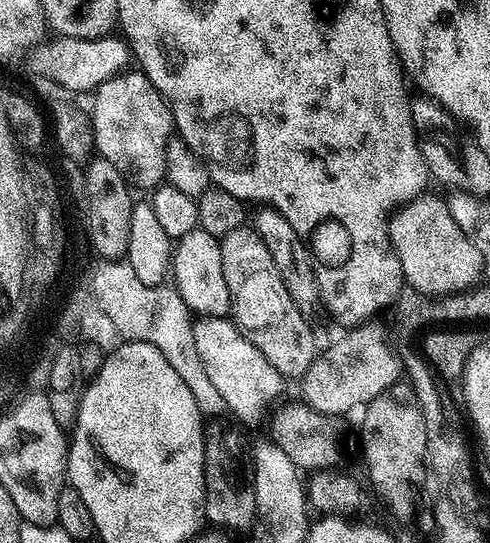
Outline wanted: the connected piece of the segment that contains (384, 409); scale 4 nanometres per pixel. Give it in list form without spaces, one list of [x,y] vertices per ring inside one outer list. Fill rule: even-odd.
[[[399,382],[384,389],[379,396],[365,405],[362,414],[362,454],[370,467],[370,480],[378,491],[379,498],[386,503],[387,510],[398,520],[410,520],[414,516],[414,484],[416,488],[423,478],[423,456],[428,442],[424,418],[418,408],[412,384]]]

